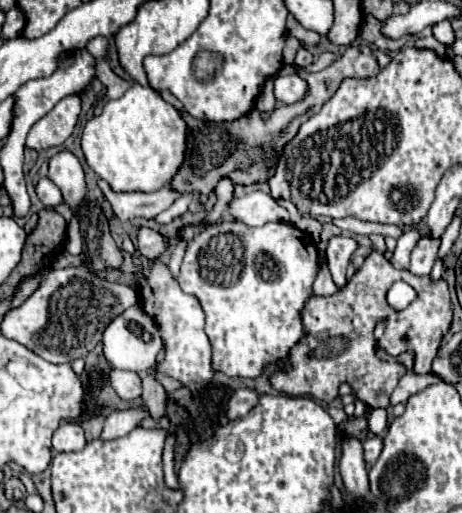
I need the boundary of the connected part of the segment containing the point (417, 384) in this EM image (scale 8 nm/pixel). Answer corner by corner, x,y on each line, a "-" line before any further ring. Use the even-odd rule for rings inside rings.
408,371
408,375
400,379
400,385
398,385
396,391
390,395
390,407
394,407
396,403
406,403
406,399
408,399
412,393
422,391
424,387
428,387
430,383
436,383
436,381
440,381
440,379
438,379
434,373
414,375
412,371

